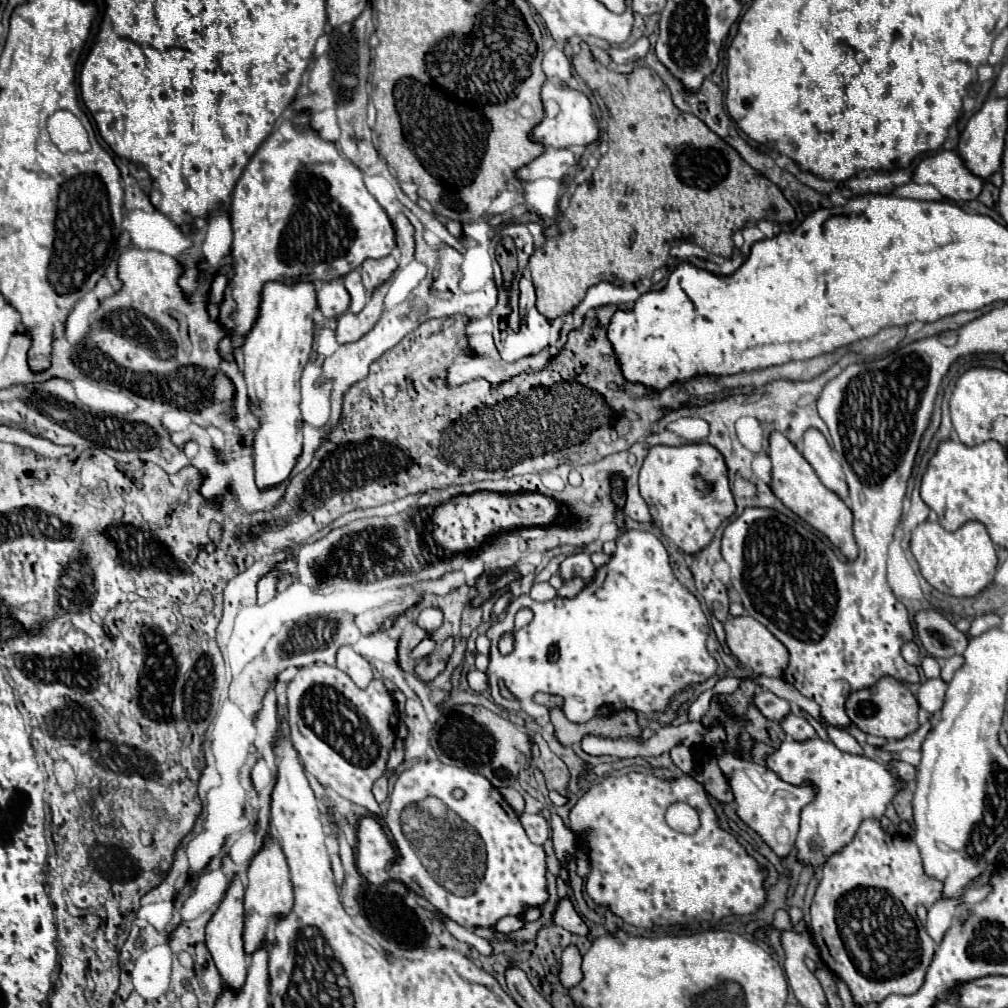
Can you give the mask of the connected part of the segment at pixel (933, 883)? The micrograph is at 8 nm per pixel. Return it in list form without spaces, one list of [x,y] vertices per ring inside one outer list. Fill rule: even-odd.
[[[867,818],[861,822],[857,834],[839,852],[831,854],[821,866],[821,882],[811,904],[811,936],[819,948],[823,964],[841,978],[857,1004],[881,1002],[889,994],[915,994],[931,964],[937,944],[917,918],[917,904],[933,904],[943,894],[941,880],[929,878],[921,866],[917,844],[899,836],[895,840],[887,834],[879,820]]]

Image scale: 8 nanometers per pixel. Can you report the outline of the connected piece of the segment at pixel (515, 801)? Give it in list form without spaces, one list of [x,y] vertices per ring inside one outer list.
[[[499,788],[499,792],[501,792],[501,796],[509,802],[509,806],[511,806],[517,814],[523,812],[525,802],[523,802],[523,798],[521,798],[521,794],[519,794],[517,790],[513,790],[513,788]]]

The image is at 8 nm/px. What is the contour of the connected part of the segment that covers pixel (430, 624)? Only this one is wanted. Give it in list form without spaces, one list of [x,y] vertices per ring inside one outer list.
[[[425,608],[425,610],[421,610],[417,624],[425,630],[435,630],[443,624],[443,612],[439,608]]]

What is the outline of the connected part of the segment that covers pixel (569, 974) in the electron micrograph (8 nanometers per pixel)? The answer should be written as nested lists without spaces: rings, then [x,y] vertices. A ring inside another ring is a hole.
[[[569,946],[563,952],[563,966],[561,966],[561,982],[567,988],[577,986],[583,980],[583,972],[581,972],[581,954],[575,946]]]

